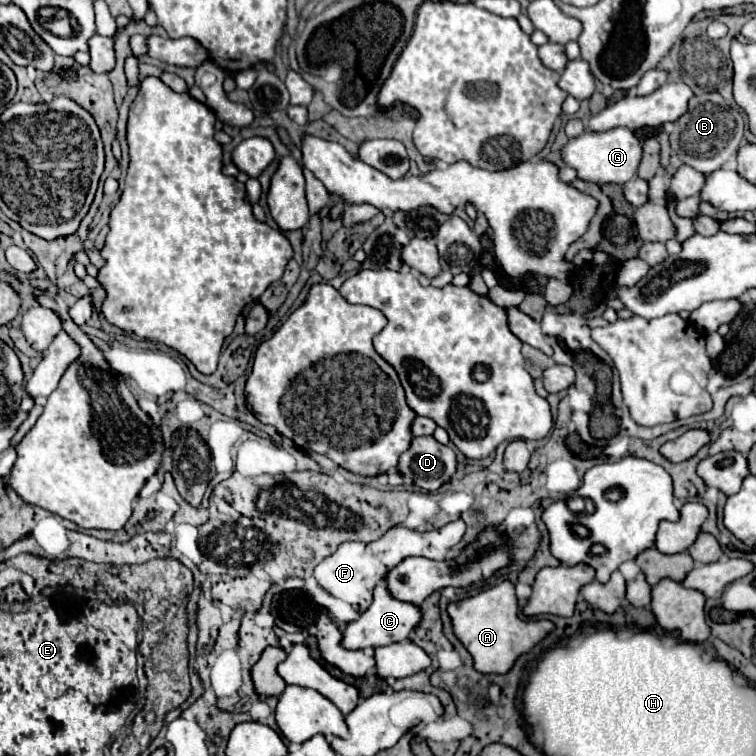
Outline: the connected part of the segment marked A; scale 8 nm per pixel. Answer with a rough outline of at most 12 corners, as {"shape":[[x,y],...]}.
{"shape":[[512,582],[450,604],[482,674],[506,674],[554,632],[520,618]]}

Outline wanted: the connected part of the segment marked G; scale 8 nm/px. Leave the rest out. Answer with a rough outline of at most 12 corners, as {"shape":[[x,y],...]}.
{"shape":[[628,128],[568,140],[564,160],[578,178],[624,184],[642,158]]}

